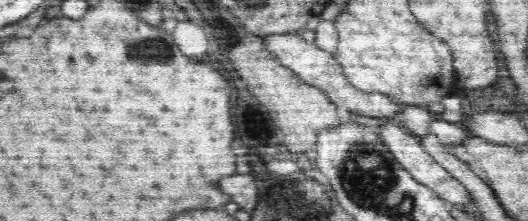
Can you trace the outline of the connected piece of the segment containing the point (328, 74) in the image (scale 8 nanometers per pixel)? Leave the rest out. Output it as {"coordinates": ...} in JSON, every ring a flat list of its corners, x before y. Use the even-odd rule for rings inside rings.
{"coordinates":[[288,33,281,35,269,35,266,38,267,49,279,57,279,61,292,69,301,80,307,81,309,86,321,88,328,95,328,99,335,107,345,107,355,115,368,116,371,118,393,118,399,115,404,106,399,105,394,98,383,92,365,92,364,89,356,88,345,75,343,65,338,63,335,54,325,52,314,43,304,40,301,34]]}

